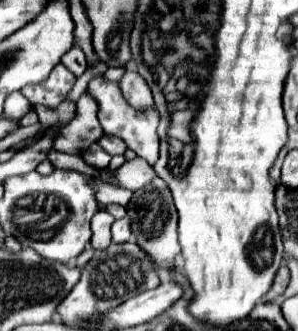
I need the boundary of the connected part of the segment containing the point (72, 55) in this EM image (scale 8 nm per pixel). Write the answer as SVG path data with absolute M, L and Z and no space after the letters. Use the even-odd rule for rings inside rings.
M73 47L73 49L69 49L65 55L63 55L63 59L61 59L61 63L73 73L73 75L83 75L83 71L87 69L87 61L85 61L85 55L83 55L83 51L79 49L79 47Z

